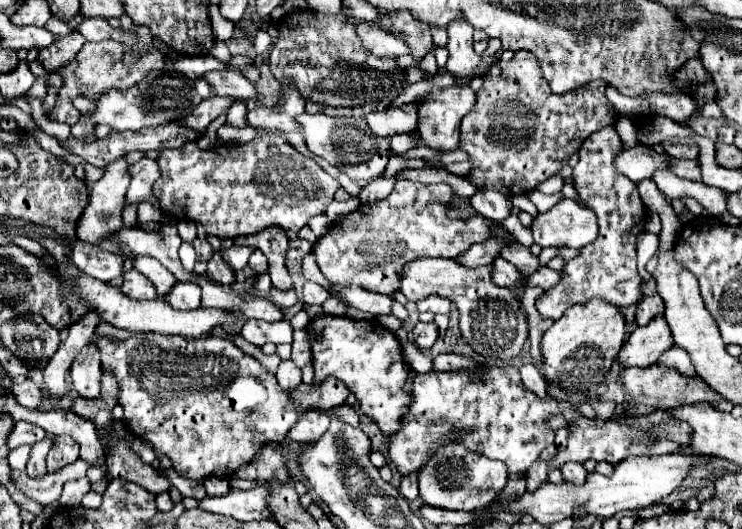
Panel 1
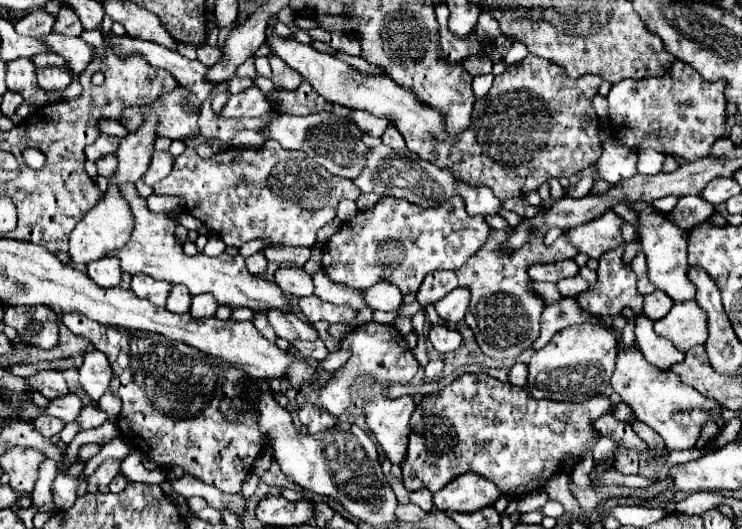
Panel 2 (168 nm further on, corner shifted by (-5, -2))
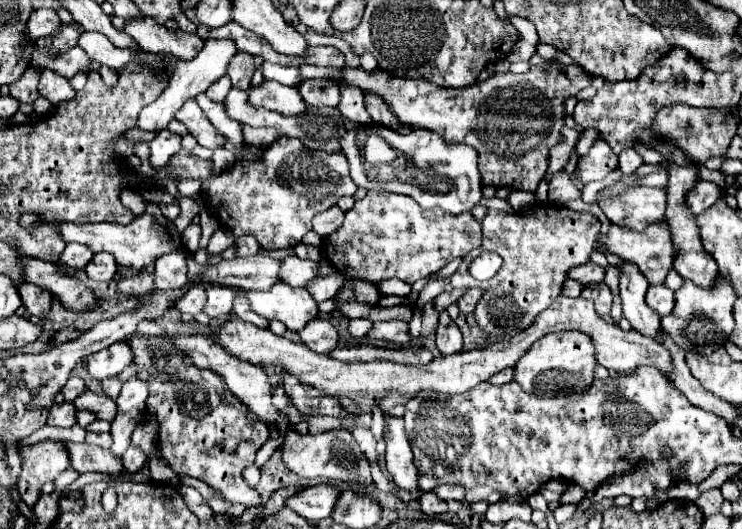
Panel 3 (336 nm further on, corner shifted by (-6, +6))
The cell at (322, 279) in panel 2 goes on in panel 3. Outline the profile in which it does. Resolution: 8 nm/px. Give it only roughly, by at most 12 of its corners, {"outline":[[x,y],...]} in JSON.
{"outline":[[282,260],[280,280],[290,286],[306,288],[318,276],[322,262],[300,260]]}

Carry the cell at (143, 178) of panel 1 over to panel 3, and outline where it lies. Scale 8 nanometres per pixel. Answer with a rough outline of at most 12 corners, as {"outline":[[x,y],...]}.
{"outline":[[168,130],[150,142],[150,164],[162,168],[180,150],[180,136]]}

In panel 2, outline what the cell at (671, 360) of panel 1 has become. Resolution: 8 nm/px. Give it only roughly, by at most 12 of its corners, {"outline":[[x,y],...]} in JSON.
{"outline":[[635,314],[635,338],[657,368],[685,358],[667,338],[655,334],[653,320]]}

